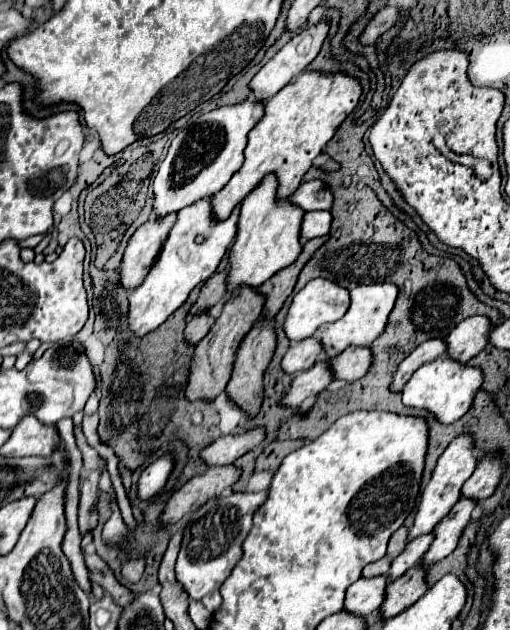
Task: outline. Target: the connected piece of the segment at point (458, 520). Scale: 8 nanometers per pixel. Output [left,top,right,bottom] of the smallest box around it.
[422,498,478,566]

